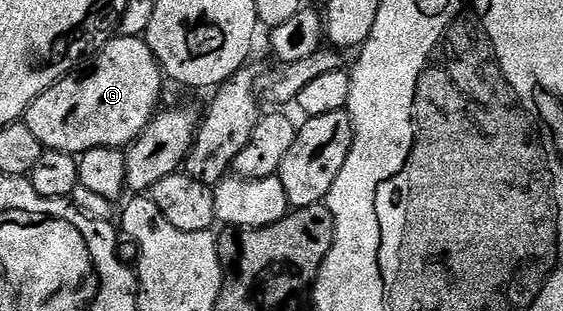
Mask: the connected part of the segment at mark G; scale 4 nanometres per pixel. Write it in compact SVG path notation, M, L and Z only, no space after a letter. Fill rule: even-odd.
M118 34L116 37L110 38L109 42L96 52L93 61L93 68L86 75L81 75L78 79L75 77L76 74L66 75L64 79L48 87L26 109L23 122L27 125L27 129L31 129L31 133L35 133L35 137L39 137L42 148L50 151L62 151L74 157L79 157L83 152L91 149L128 148L129 144L137 140L139 133L143 133L143 129L147 129L147 125L162 106L163 72L157 63L157 58L145 44L144 38L136 39Z

